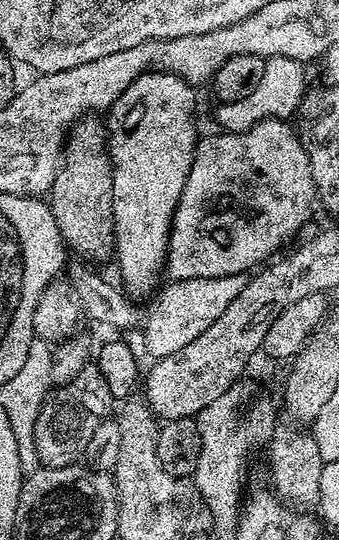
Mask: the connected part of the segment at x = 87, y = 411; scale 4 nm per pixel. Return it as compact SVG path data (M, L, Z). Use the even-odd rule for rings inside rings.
M98 363L87 364L85 370L73 378L73 382L58 385L41 406L41 414L37 414L34 451L40 465L44 468L60 468L75 464L78 456L80 459L86 453L93 430L97 430L97 426L110 413L107 411L111 404L113 397L109 394L109 386L105 386Z

